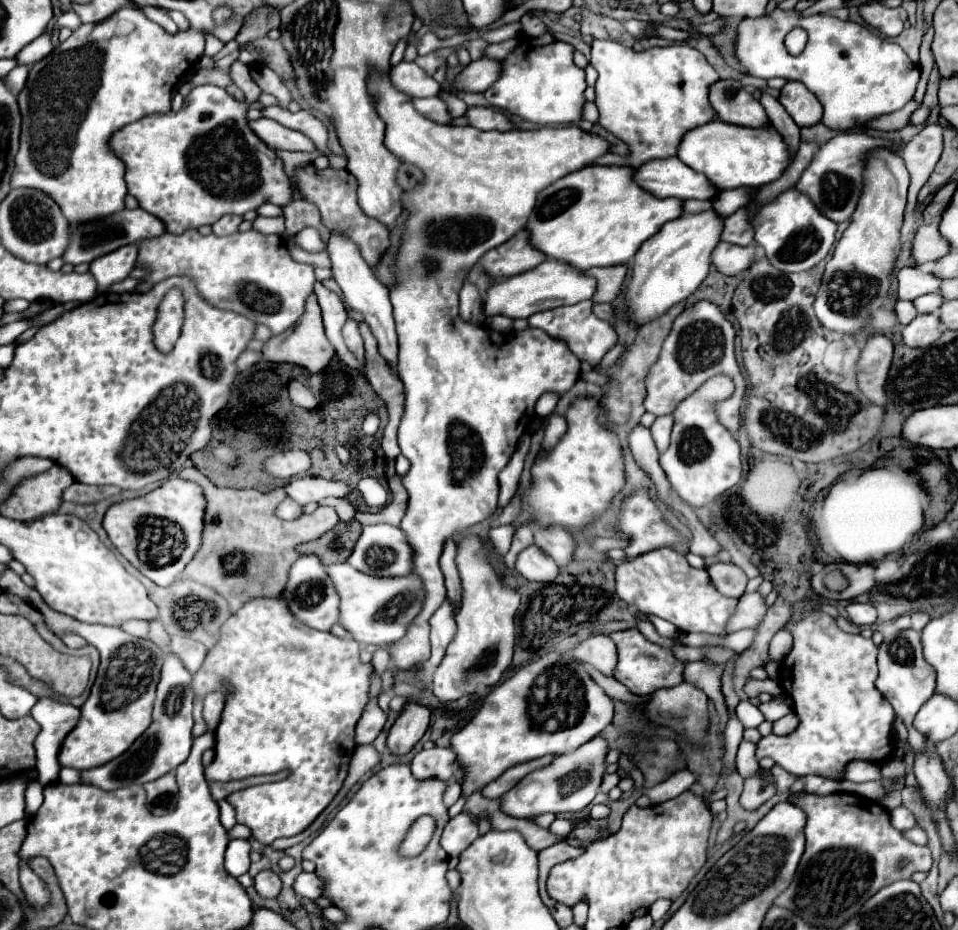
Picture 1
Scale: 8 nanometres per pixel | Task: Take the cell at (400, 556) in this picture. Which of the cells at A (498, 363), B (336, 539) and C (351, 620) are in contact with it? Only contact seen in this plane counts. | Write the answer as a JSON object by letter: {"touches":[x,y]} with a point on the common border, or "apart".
{"A":{"touches":[410,545]},"B":{"touches":[355,544]},"C":{"touches":[375,574]}}

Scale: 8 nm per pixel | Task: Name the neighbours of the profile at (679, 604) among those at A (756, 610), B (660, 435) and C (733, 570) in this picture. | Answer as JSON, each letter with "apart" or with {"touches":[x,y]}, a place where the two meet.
{"A":{"touches":[732,617]},"B":"apart","C":{"touches":[716,587]}}

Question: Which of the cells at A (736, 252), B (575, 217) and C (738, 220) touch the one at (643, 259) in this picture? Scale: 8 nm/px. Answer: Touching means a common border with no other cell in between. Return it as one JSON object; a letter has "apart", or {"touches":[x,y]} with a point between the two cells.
{"A":{"touches":[711,253]},"B":{"touches":[652,236]},"C":{"touches":[722,230]}}

